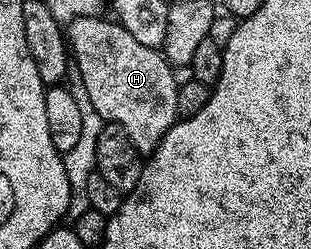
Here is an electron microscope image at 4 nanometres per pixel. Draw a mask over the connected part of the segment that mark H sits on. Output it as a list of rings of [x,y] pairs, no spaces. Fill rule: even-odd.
[[[100,16],[83,17],[72,26],[71,51],[75,56],[75,71],[81,75],[80,84],[87,87],[87,95],[102,122],[123,127],[142,155],[152,155],[179,120],[179,77],[173,74],[176,73],[174,66],[165,60],[164,52],[143,47],[143,43],[116,20],[101,20]]]

